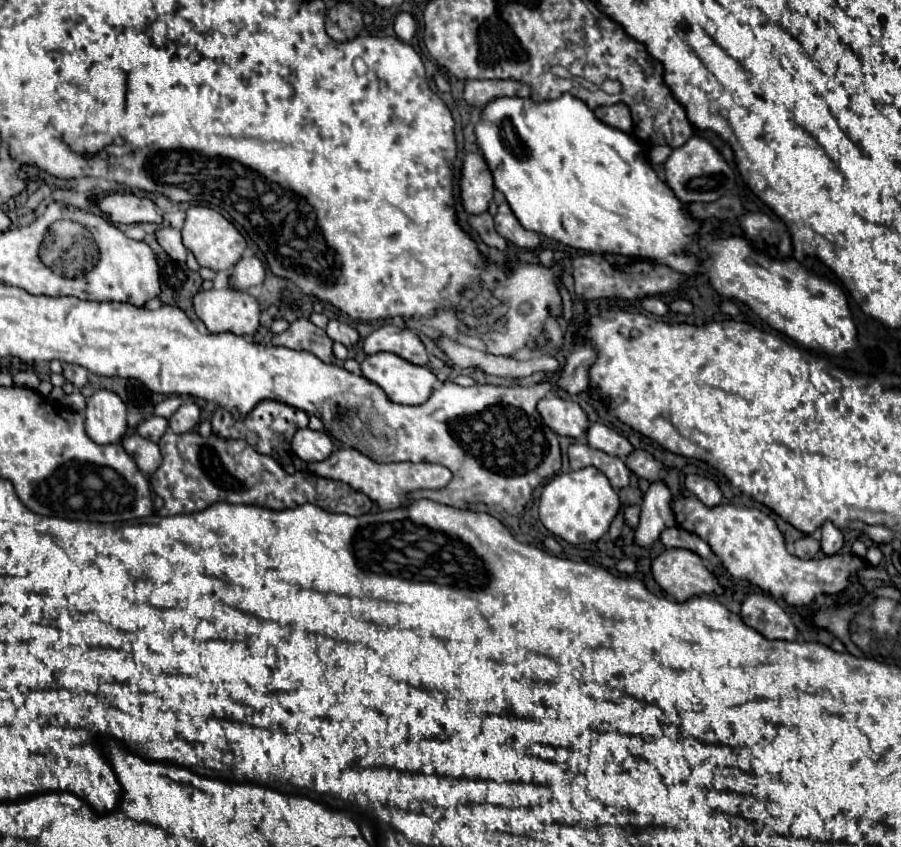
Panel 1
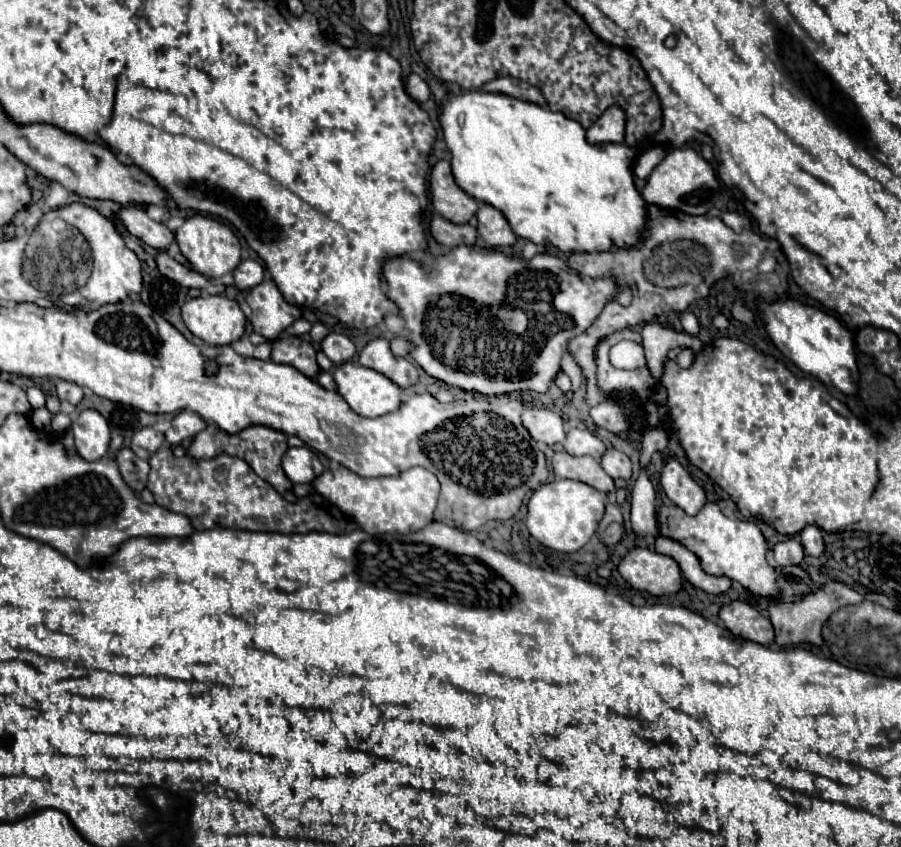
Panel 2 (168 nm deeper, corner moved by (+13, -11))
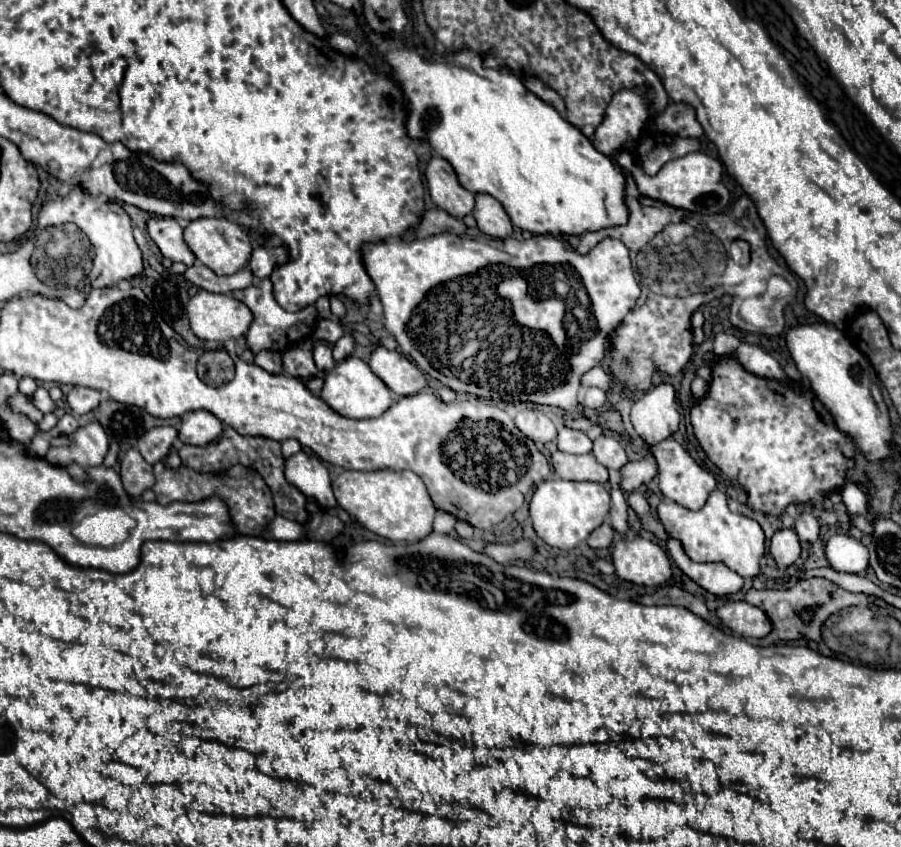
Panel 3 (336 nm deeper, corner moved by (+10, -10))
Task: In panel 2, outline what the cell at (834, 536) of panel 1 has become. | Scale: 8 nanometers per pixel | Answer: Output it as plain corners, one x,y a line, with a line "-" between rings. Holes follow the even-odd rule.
808,525
802,529
800,533
802,537
802,545
804,545
804,551
810,555
810,557
820,557
824,553
824,539
822,539
822,531
816,527
816,525

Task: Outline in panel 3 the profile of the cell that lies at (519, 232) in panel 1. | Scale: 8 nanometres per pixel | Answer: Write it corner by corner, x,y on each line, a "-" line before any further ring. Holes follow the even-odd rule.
475,194
473,216
477,220
477,228
493,238
507,238
513,230
505,208
491,194

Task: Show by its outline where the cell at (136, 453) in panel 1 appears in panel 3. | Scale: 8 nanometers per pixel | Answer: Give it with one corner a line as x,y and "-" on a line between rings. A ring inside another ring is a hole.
135,448
127,450
123,460
121,460
121,482
123,482
123,488
129,496
137,498
141,496
147,488
151,488
155,484
155,476
153,476
153,470
151,470
151,464
147,464
139,452

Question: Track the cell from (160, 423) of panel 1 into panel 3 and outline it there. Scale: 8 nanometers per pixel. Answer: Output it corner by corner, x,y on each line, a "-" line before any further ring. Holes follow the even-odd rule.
173,426
153,428
153,430
145,432
145,434
139,438
137,450
141,452
143,460
147,460
149,464
161,462
161,460
165,460
165,456
169,454
169,450
173,448
177,436
179,436
179,432
177,432

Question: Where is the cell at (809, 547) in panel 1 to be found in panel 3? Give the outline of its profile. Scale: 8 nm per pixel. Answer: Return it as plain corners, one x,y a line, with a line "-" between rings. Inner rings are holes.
791,528
785,530
777,530
771,538
771,546
769,552
773,554
775,562
779,568
787,568
791,566
799,554
801,554
801,546
799,546
799,538

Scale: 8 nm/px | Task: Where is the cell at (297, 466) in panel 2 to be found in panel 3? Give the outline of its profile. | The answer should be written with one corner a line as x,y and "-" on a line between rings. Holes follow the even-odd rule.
301,450
295,456
287,458
285,478
289,484
299,488
299,492
303,492
307,498
315,498
321,506
335,506
329,470
323,466
319,456

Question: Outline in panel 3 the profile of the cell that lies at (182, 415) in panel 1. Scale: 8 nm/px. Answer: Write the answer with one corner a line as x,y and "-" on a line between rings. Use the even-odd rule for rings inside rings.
197,410
197,412
191,412
183,422
179,430
179,438
185,444
203,446
217,440
221,432
223,432
223,424
217,416
213,416
207,410

